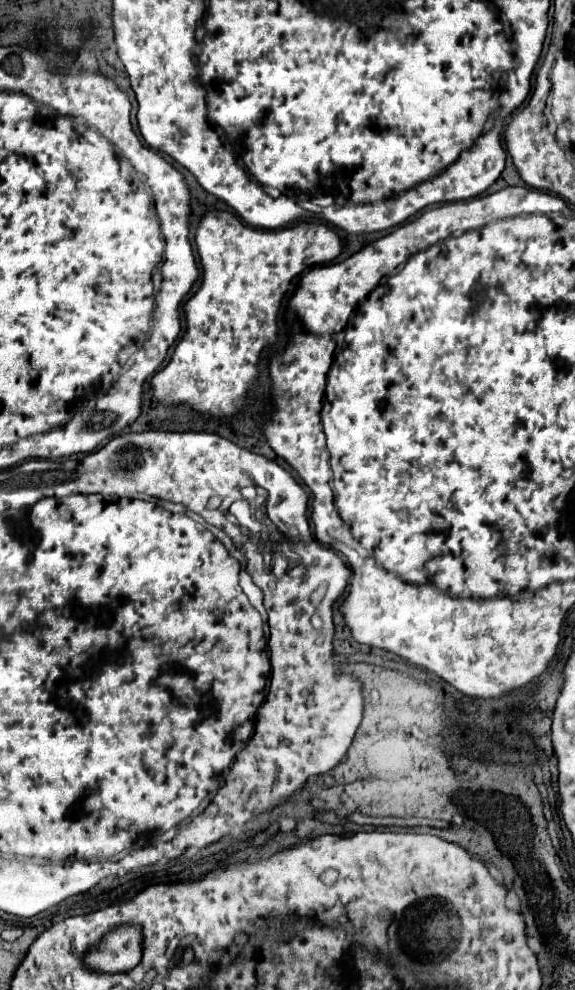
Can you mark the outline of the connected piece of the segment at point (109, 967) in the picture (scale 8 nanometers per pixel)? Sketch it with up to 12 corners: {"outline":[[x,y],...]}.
{"outline":[[120,928],[84,962],[128,972],[140,962],[140,932]]}

